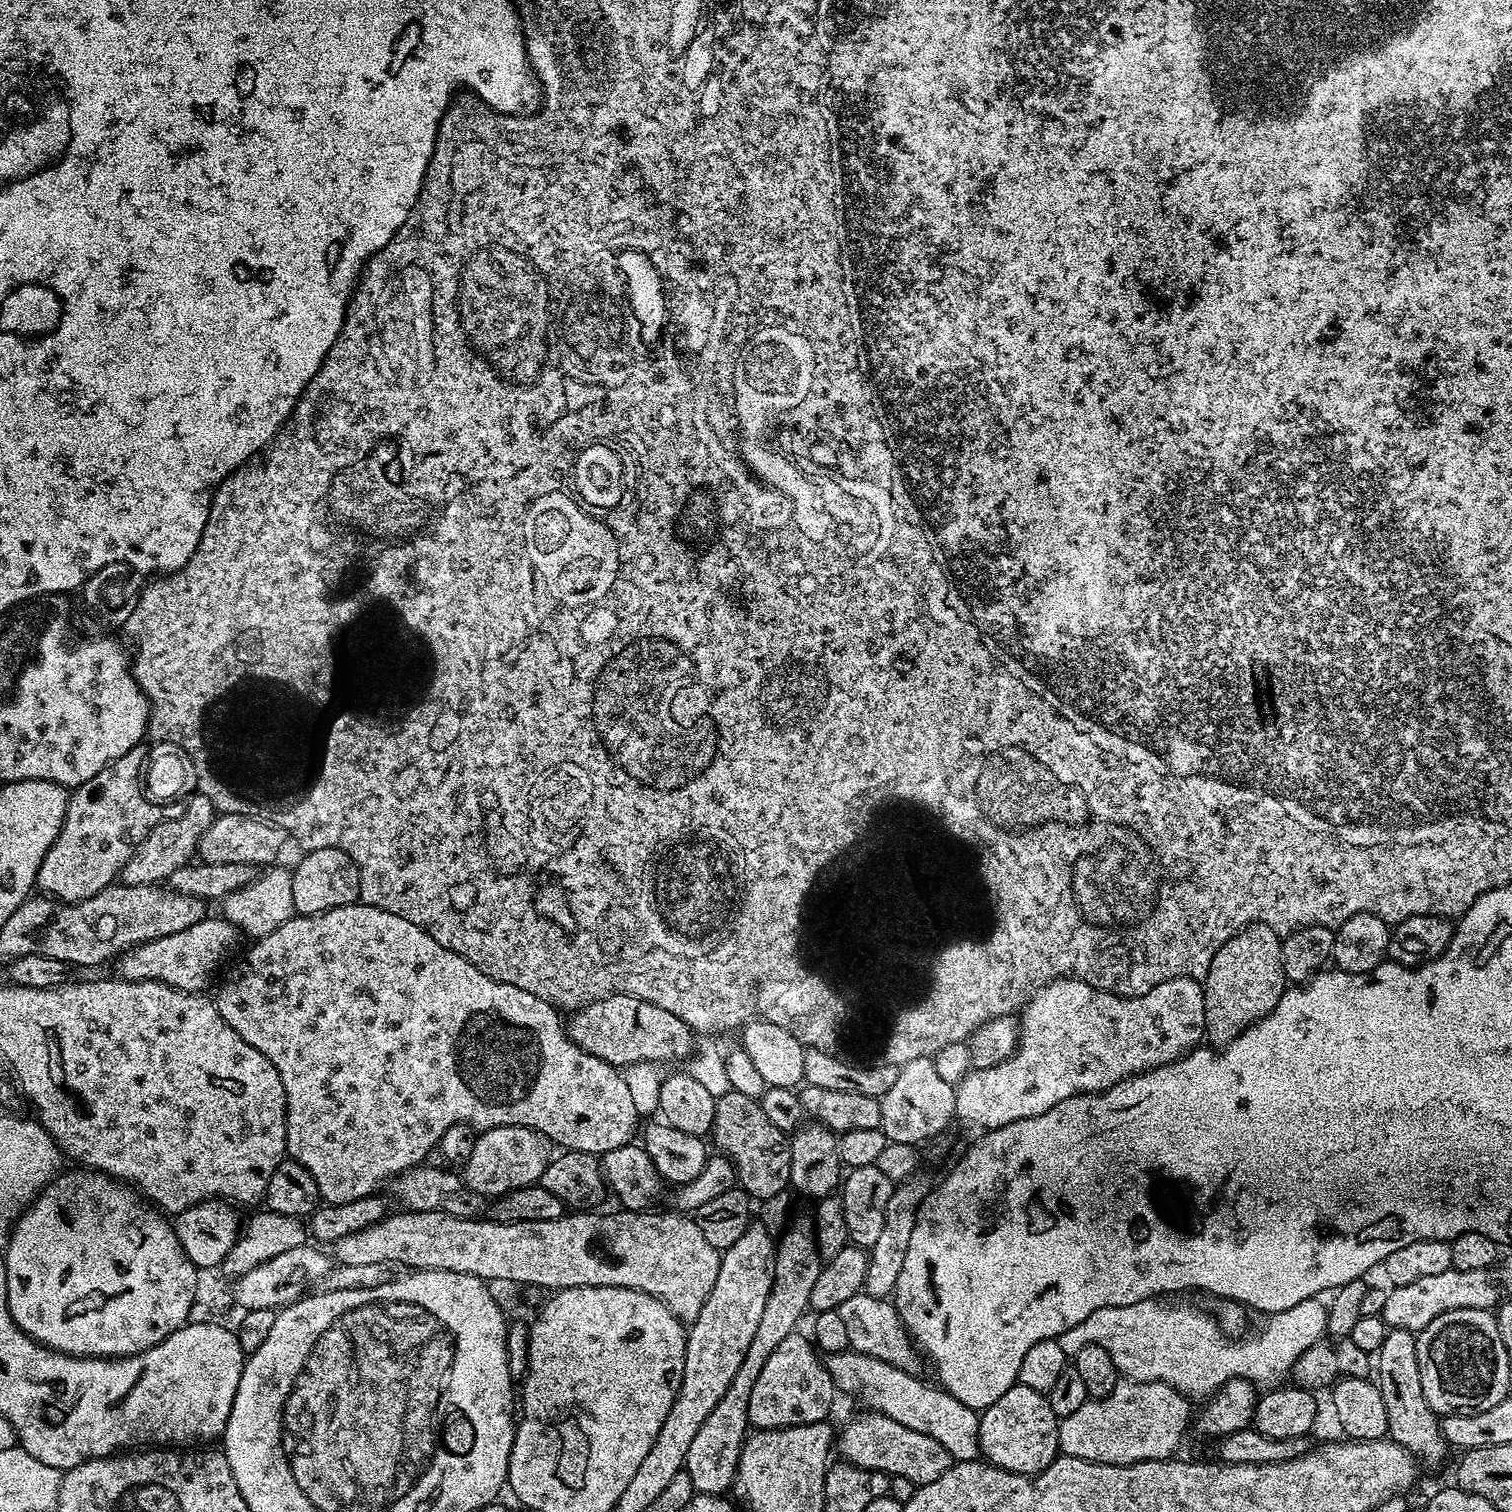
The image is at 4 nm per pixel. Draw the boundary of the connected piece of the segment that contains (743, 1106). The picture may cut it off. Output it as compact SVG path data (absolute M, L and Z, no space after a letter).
M728 1091L716 1102L712 1139L732 1161L737 1181L749 1197L763 1201L787 1189L790 1176L790 1144L787 1133L778 1130L763 1113L759 1101Z

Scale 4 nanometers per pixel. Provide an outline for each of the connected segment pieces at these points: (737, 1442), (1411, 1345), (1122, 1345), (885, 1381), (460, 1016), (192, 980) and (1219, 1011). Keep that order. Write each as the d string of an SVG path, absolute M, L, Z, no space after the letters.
M793 1219L776 1240L774 1276L766 1298L766 1310L758 1321L758 1330L738 1368L729 1388L723 1394L711 1414L704 1420L696 1433L685 1457L684 1470L691 1476L693 1489L701 1495L723 1495L731 1489L735 1481L737 1462L746 1442L749 1429L748 1410L750 1394L758 1380L766 1359L777 1349L779 1342L797 1331L796 1323L809 1309L810 1290L818 1279L822 1267L822 1257L816 1249L816 1234L812 1231L811 1219Z
M1389 1328L1386 1342L1382 1342L1374 1368L1380 1371L1378 1387L1382 1402L1386 1402L1388 1415L1388 1436L1415 1456L1421 1465L1440 1464L1450 1453L1450 1445L1440 1429L1441 1417L1426 1402L1422 1394L1422 1374L1418 1370L1417 1333L1401 1328Z
M1312 1297L1310 1299L1304 1299L1302 1302L1298 1302L1297 1306L1292 1306L1290 1310L1285 1312L1273 1312L1267 1317L1268 1320L1256 1333L1253 1331L1251 1334L1245 1335L1243 1339L1233 1338L1230 1336L1225 1336L1224 1331L1220 1329L1219 1319L1215 1315L1207 1316L1200 1308L1191 1308L1188 1304L1160 1304L1159 1299L1153 1298L1150 1300L1143 1300L1137 1304L1131 1304L1130 1306L1110 1306L1109 1308L1103 1308L1102 1310L1094 1310L1094 1314L1090 1314L1090 1318L1086 1318L1086 1322L1078 1322L1078 1326L1070 1326L1070 1330L1066 1330L1060 1337L1058 1337L1062 1350L1070 1358L1076 1357L1078 1352L1082 1350L1087 1344L1097 1344L1102 1346L1104 1350L1114 1360L1114 1366L1117 1367L1119 1375L1121 1377L1127 1378L1129 1380L1157 1380L1162 1383L1169 1384L1174 1390L1180 1392L1187 1398L1195 1398L1194 1396L1201 1396L1201 1398L1207 1398L1221 1388L1226 1382L1231 1380L1251 1380L1253 1382L1259 1382L1259 1380L1272 1380L1268 1382L1276 1382L1279 1376L1288 1376L1292 1371L1292 1367L1298 1362L1298 1358L1306 1350L1310 1350L1310 1346L1314 1346L1323 1339L1325 1332L1328 1327L1328 1310L1327 1305L1322 1302L1321 1299L1317 1297Z
M851 1350L827 1353L826 1363L837 1389L841 1393L849 1392L850 1395L857 1396L865 1404L865 1409L894 1418L894 1422L902 1422L902 1426L910 1426L910 1430L918 1430L918 1434L930 1434L930 1438L946 1446L953 1461L975 1460L980 1456L980 1418L977 1409L966 1406L935 1383L927 1384L926 1381L919 1380L919 1375L903 1372L878 1358Z
M357 902L355 904L347 904L346 906L338 906L334 910L319 912L313 916L293 914L286 922L282 922L282 926L278 926L270 934L259 937L253 944L256 945L237 962L236 968L230 969L225 974L224 981L220 984L220 993L214 996L214 1003L226 1023L243 1040L250 1042L250 1046L254 1046L254 1050L262 1053L274 1066L274 1070L278 1070L278 1078L282 1078L282 1086L286 1090L286 1110L288 1111L286 1114L287 1155L299 1162L311 1174L320 1191L320 1199L325 1205L350 1203L354 1202L355 1199L362 1199L364 1196L373 1195L377 1191L376 1187L383 1180L386 1180L386 1182L391 1181L401 1173L407 1172L408 1169L416 1165L423 1165L427 1158L427 1152L437 1147L442 1134L446 1134L446 1130L450 1130L450 1126L454 1126L455 1124L467 1124L469 1129L472 1130L497 1128L498 1126L532 1128L535 1132L541 1132L542 1135L547 1136L549 1141L555 1142L557 1145L560 1143L559 1147L561 1149L570 1152L588 1152L594 1157L599 1157L601 1154L622 1147L624 1144L633 1143L634 1137L632 1135L635 1132L637 1135L638 1132L638 1124L636 1128L638 1110L634 1106L634 1098L630 1094L630 1086L625 1082L623 1075L613 1065L607 1064L602 1058L594 1058L594 1054L583 1052L568 1036L565 1025L562 1023L562 1016L560 1020L559 1014L561 1015L561 1013L553 1005L547 1004L542 998L538 998L534 994L530 994L530 990L518 990L518 986L510 986L506 982L498 982L494 978L490 978L485 972L478 970L478 966L474 966L466 958L462 958L454 950L450 950L446 946L434 942L434 938L430 938L430 934L426 934L426 930L422 930L422 926L414 926L414 922L406 922L406 918L402 918L398 914L390 914L390 910L378 910L378 906L370 906L363 902Z
M206 916L186 930L136 945L135 948L123 953L117 961L119 975L126 980L158 981L172 988L197 993L203 991L203 987L211 980L231 950L236 936L238 937L238 930L228 920L220 916Z
M1249 924L1221 944L1204 975L1204 1035L1212 1046L1230 1043L1251 1024L1270 1014L1282 998L1286 981L1280 957L1281 937L1270 926Z

